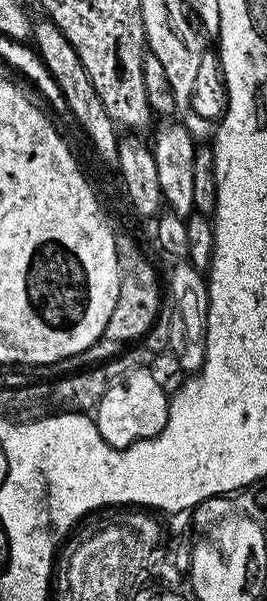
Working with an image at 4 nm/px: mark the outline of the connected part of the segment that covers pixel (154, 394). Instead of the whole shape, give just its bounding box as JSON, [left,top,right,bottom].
[94,368,169,448]

